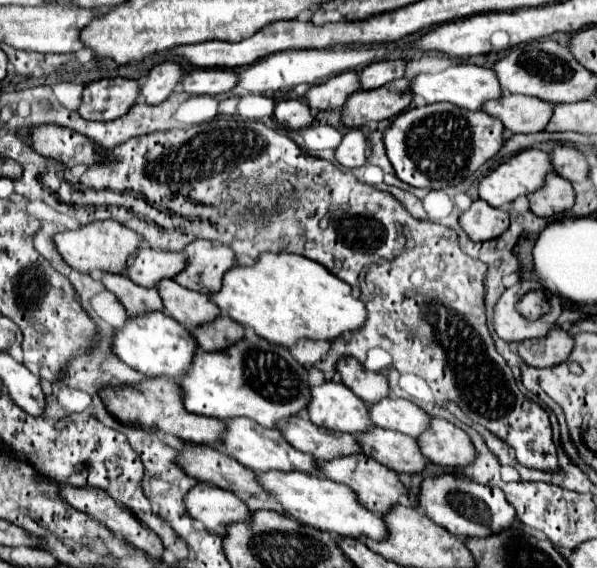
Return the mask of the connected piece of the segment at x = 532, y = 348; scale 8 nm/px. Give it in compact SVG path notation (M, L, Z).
M553 327L545 337L523 341L517 347L519 355L527 365L533 367L555 367L563 363L573 351L573 337L561 327Z

